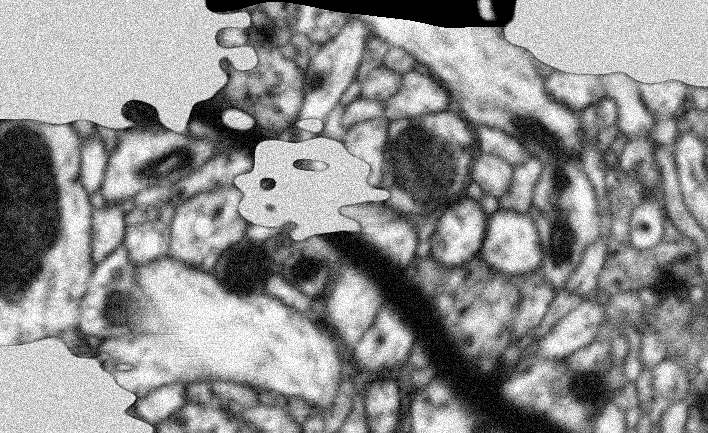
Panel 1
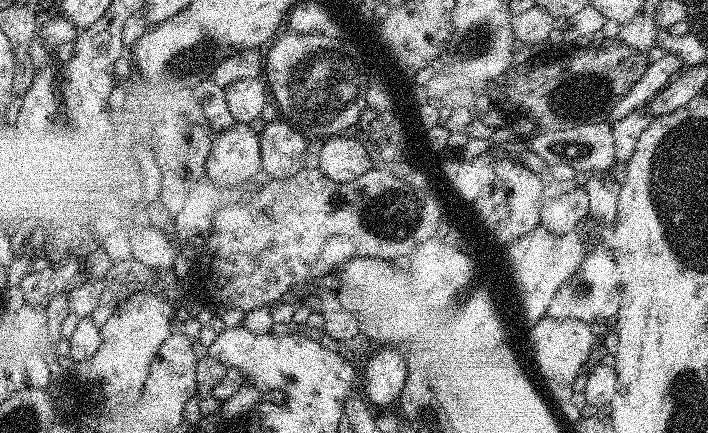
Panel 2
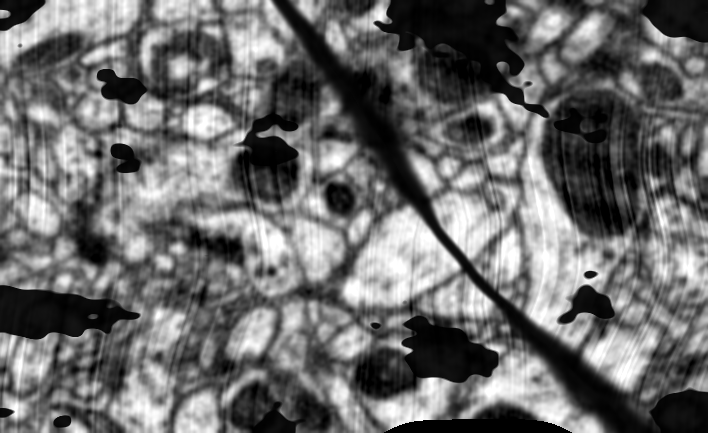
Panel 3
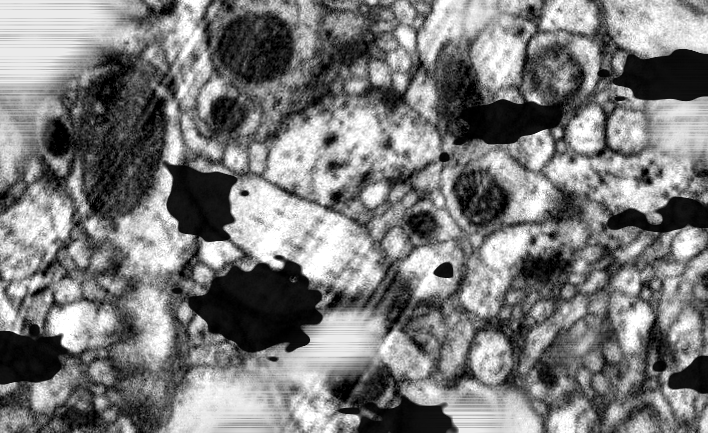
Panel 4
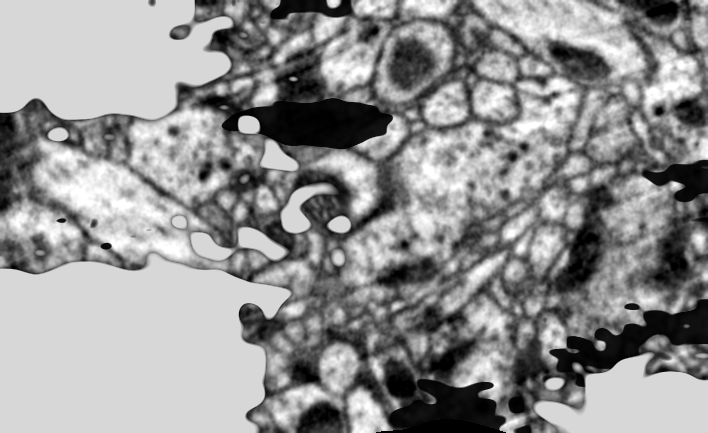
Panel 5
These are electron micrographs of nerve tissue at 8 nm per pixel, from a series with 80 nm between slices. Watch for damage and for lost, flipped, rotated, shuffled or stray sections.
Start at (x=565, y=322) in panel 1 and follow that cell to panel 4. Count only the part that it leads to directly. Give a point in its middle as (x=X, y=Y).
(x=689, y=241)

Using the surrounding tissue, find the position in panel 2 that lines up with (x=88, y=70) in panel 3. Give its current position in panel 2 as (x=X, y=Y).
(x=220, y=92)

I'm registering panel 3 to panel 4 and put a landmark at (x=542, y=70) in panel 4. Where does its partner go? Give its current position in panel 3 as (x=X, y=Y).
(x=204, y=60)

